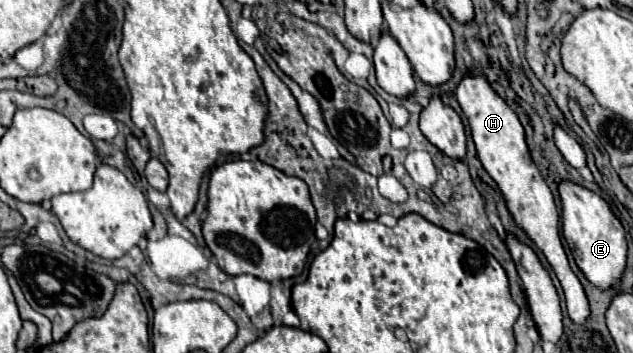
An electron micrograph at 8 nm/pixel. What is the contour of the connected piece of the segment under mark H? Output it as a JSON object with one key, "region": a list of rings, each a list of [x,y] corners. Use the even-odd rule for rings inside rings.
{"region":[[[466,71],[464,73],[464,77],[460,79],[460,83],[456,87],[456,99],[458,99],[462,113],[466,115],[468,125],[472,129],[472,139],[474,139],[476,149],[478,149],[478,159],[482,161],[488,175],[498,183],[516,223],[528,233],[528,237],[540,247],[540,251],[544,253],[544,257],[552,265],[552,269],[562,285],[570,319],[574,323],[584,323],[586,317],[590,315],[588,299],[586,299],[582,283],[578,281],[578,277],[570,269],[566,251],[564,251],[562,241],[560,241],[560,229],[558,229],[560,217],[558,217],[558,209],[556,209],[552,191],[548,189],[546,181],[542,179],[540,171],[536,169],[536,165],[530,157],[526,137],[524,137],[524,127],[522,127],[518,115],[492,89],[490,81],[480,71]]]}

